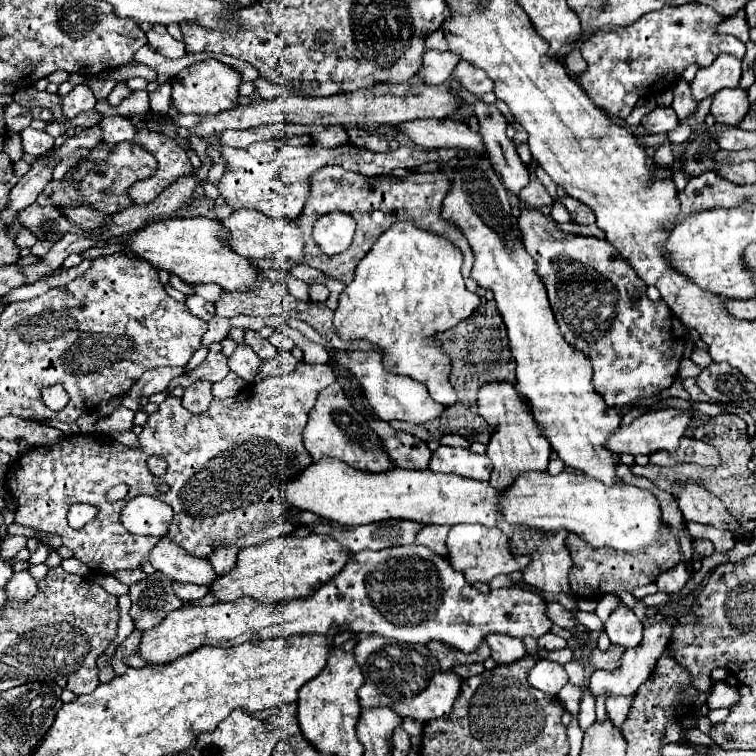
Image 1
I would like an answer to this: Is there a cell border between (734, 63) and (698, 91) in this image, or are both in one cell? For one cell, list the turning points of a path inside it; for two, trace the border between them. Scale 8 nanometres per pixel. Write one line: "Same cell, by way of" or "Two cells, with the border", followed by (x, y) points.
Same cell, by way of (717, 64)

